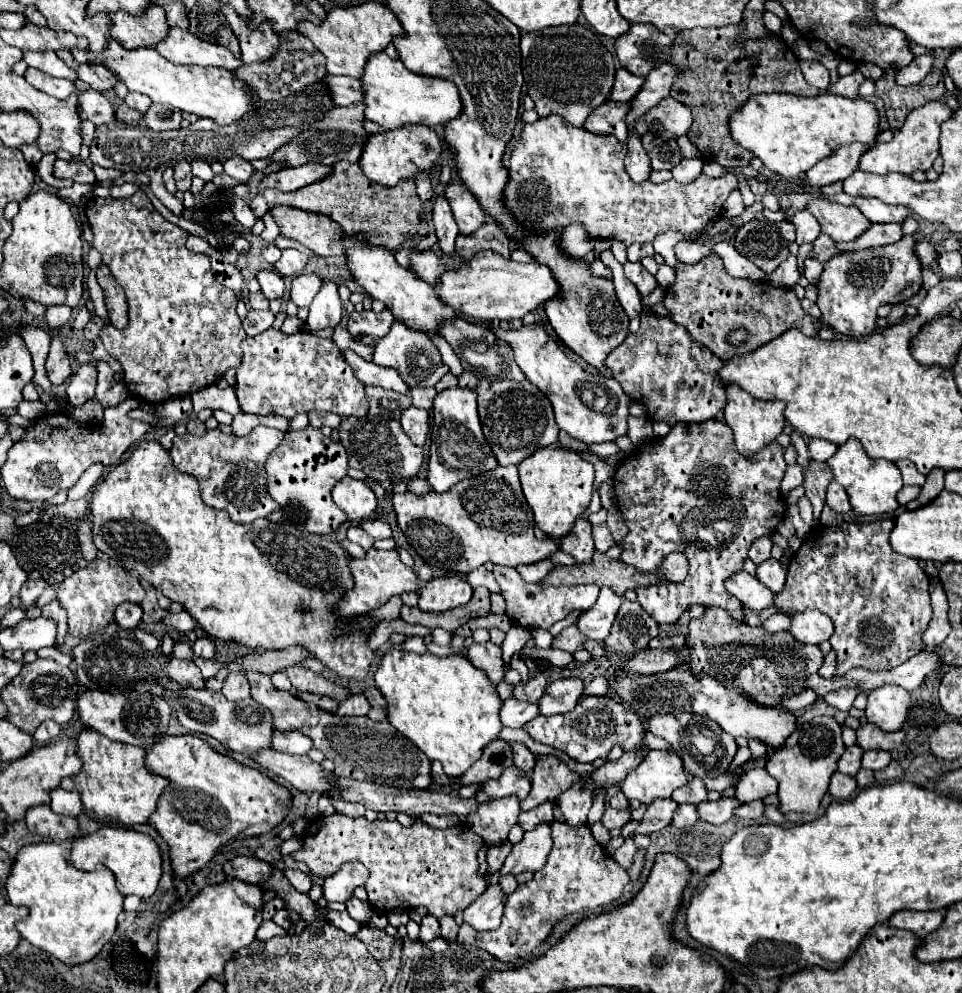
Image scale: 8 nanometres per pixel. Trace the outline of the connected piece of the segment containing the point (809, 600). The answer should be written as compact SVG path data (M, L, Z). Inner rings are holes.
M893 520L877 522L845 522L841 526L823 526L829 528L815 538L803 540L801 548L793 554L789 562L789 572L785 588L781 594L775 594L773 602L779 608L793 608L797 612L815 608L827 614L835 624L835 634L831 646L837 654L837 674L845 674L851 668L865 670L887 670L903 664L911 656L919 654L925 644L921 640L927 624L931 620L931 602L929 602L929 578L915 558L901 556L893 552L889 544L889 532L893 530Z

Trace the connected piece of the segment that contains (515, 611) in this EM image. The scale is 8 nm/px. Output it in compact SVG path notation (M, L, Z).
M495 566L493 568L495 580L501 588L501 596L505 598L507 604L507 618L521 628L543 628L549 630L551 624L563 620L571 610L589 610L597 602L599 588L595 584L585 584L585 586L573 586L573 588L555 588L555 586L541 586L541 584L529 584L525 582L515 568L505 568L505 566Z

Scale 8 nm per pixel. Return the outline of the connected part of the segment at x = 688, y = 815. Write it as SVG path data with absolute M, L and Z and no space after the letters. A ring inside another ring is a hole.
M681 804L673 816L673 826L677 828L687 828L693 826L699 820L697 816L697 806L695 804Z

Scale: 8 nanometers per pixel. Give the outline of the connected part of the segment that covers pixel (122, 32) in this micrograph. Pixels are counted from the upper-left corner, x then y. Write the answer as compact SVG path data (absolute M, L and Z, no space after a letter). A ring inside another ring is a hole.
M151 6L143 16L129 16L127 12L113 12L107 16L113 20L111 38L127 50L151 48L169 32L165 10L159 6Z

